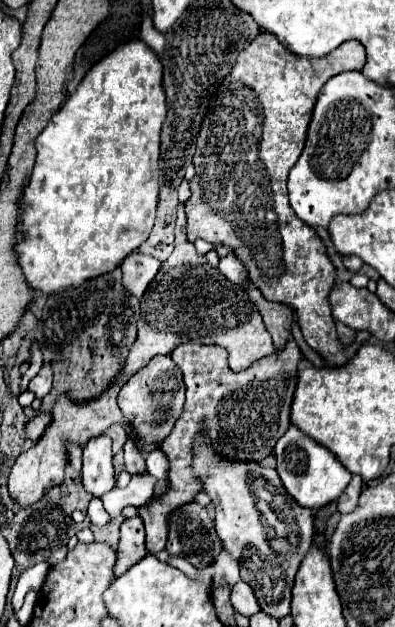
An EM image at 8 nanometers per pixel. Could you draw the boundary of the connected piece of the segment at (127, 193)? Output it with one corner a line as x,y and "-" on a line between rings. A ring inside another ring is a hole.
136,38
96,62
64,108
40,132
36,138
36,166
24,190
16,232
16,252
32,288
44,294
76,288
88,278
114,270
148,238
156,218
160,130
166,112
162,62
146,42

